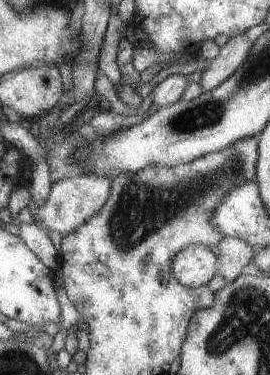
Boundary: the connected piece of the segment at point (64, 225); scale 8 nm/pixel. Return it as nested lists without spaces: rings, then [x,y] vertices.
[[[79,174],[73,177],[62,177],[58,181],[52,182],[44,203],[36,205],[34,209],[35,215],[32,218],[32,223],[38,229],[44,229],[44,233],[56,231],[58,235],[66,235],[70,231],[74,231],[102,207],[108,198],[111,181],[112,179],[109,177]]]

